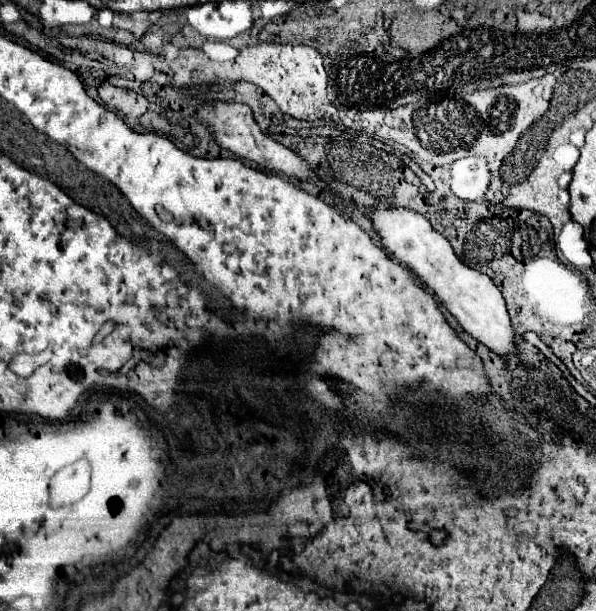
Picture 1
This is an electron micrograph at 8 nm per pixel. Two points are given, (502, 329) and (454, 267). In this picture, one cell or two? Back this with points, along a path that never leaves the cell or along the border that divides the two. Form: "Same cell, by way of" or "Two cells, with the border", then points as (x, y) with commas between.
Same cell, by way of (479, 297)

